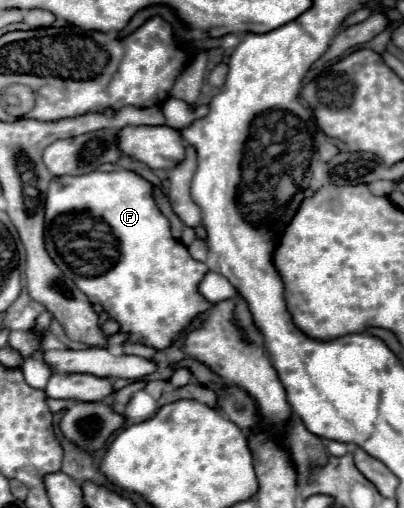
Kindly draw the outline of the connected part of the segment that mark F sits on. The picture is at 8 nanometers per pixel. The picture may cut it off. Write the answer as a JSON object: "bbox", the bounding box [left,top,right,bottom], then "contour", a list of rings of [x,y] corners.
{"bbox":[46,170,214,350],"contour":[[[94,170],[80,176],[52,178],[46,198],[46,250],[64,276],[68,276],[92,304],[100,304],[104,312],[118,322],[120,332],[128,334],[126,342],[164,350],[200,312],[214,306],[198,292],[198,284],[210,268],[194,260],[188,248],[172,236],[168,218],[154,202],[154,186],[136,172]]]}

